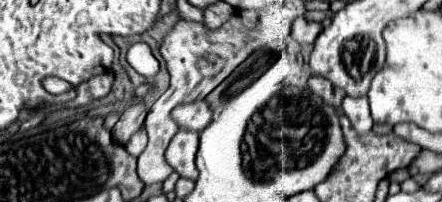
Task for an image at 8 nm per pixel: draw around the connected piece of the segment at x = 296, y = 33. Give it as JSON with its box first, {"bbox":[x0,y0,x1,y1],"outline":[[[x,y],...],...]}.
{"bbox":[292,19,320,43],"outline":[[[298,19],[292,25],[292,39],[298,43],[314,43],[318,33],[320,33],[320,23],[308,19]]]}

